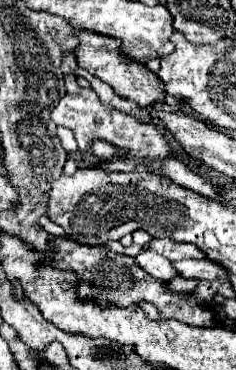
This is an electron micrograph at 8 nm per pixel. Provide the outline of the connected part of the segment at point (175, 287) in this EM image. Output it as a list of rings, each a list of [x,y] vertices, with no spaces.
[[[174,277],[174,279],[168,281],[168,287],[170,287],[172,291],[184,291],[184,293],[194,291],[196,285],[198,285],[198,281],[186,281],[186,279],[180,279],[180,277]]]

